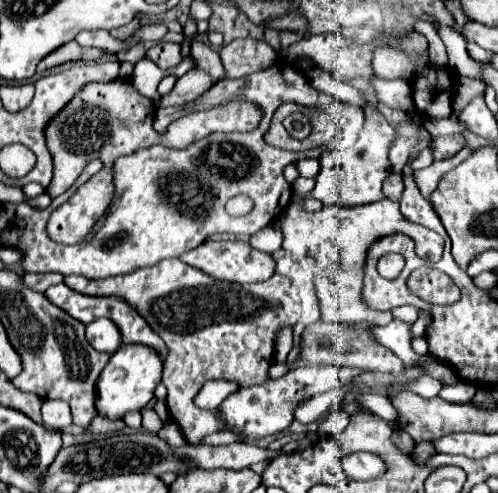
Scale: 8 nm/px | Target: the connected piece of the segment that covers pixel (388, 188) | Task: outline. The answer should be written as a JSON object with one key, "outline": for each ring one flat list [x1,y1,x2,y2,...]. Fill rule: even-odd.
{"outline":[[390,174,386,180,384,180,384,196,390,198,390,200,398,200,404,192,404,182,402,182,402,174]]}

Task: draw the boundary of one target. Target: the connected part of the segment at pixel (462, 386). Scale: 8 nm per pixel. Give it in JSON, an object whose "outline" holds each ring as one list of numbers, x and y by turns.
{"outline":[[458,382,456,386,446,386,440,390,440,398,444,400,450,400,450,402,468,403,470,402,476,393,475,386,465,383]]}

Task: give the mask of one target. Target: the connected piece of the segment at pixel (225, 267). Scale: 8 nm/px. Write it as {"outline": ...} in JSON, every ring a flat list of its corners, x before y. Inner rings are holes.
{"outline":[[206,240,196,250,184,252,180,256,180,260,186,262,188,266,194,266,194,268,202,270,204,274,208,274,216,280,224,280,224,282,252,284,252,282,264,282,274,274,274,260,270,258,270,254,254,250,248,242,210,242,210,240]]}

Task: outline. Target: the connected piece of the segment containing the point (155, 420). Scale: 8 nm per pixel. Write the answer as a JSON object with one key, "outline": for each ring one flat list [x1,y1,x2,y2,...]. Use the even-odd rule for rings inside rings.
{"outline":[[152,408,142,410,142,428,146,432,154,432,154,434,162,428,162,420,158,418,158,414]]}

